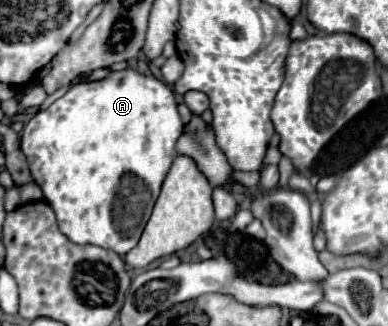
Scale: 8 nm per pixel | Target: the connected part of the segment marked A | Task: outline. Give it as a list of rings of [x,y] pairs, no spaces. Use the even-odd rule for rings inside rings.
[[[126,68],[120,72],[110,72],[98,82],[76,84],[46,112],[34,114],[22,132],[22,152],[28,158],[34,182],[42,188],[46,202],[56,212],[62,234],[66,234],[76,244],[96,244],[124,256],[138,244],[138,238],[160,194],[160,186],[176,156],[176,142],[182,132],[184,124],[178,114],[174,92],[152,74],[146,76],[132,68]],[[132,172],[136,172],[136,216],[120,216],[118,228],[112,214],[116,188],[120,186],[122,176]],[[142,198],[146,198],[144,220],[140,212]]]

